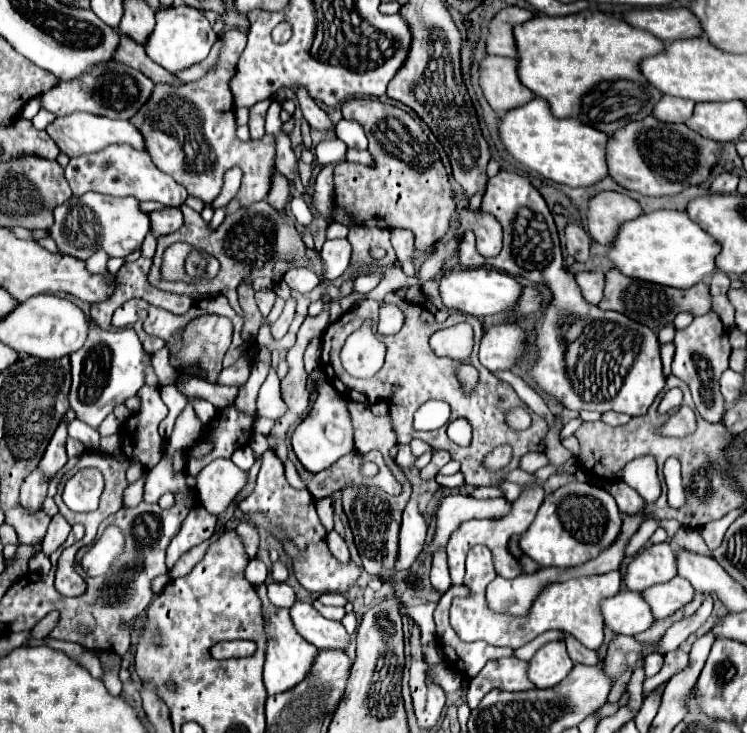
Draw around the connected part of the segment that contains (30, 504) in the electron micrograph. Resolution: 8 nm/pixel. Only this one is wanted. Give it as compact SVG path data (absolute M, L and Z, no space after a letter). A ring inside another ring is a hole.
M34 469L26 477L26 481L20 489L20 501L26 509L36 511L36 509L42 507L42 501L46 497L46 493L48 493L48 481L46 481L46 477L42 477L40 469Z

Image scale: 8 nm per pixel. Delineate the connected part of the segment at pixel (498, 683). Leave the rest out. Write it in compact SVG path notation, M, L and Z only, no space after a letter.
M508 657L508 659L496 659L488 661L484 669L470 679L468 687L468 705L470 709L476 709L476 705L482 701L482 697L492 691L530 691L534 689L532 681L526 677L526 661Z

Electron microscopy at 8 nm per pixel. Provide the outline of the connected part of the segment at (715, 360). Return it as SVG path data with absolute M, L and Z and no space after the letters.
M710 311L702 317L694 317L694 321L686 329L676 331L674 345L676 345L676 355L674 355L674 363L672 363L672 373L678 379L688 383L700 417L704 417L710 423L720 423L720 419L724 415L724 399L720 395L718 381L720 381L720 375L728 369L728 357L730 357L728 333L726 333L720 317L714 311Z

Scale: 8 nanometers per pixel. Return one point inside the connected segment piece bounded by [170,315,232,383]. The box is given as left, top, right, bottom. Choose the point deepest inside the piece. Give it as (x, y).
(207, 338)

